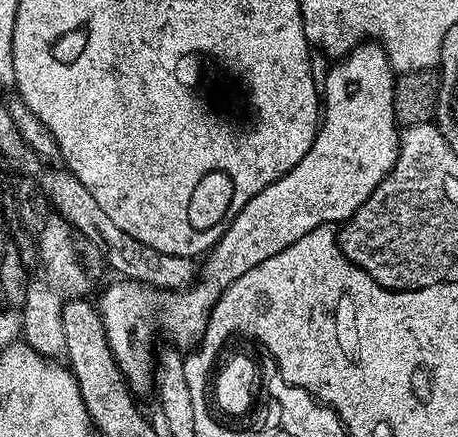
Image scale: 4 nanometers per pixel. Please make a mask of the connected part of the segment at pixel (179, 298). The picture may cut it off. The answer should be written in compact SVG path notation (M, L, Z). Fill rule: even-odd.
M354 44L344 57L328 66L323 82L323 112L319 117L317 138L311 143L311 151L307 151L307 155L303 155L303 159L299 159L299 163L295 163L295 167L291 167L287 175L263 187L263 191L259 191L259 195L251 198L243 211L239 211L239 215L231 219L227 231L223 231L213 248L204 254L196 280L184 289L150 289L148 285L138 281L117 279L114 280L114 285L109 285L102 291L101 298L96 298L95 308L100 314L109 350L117 361L122 378L134 394L140 395L148 389L150 392L154 384L153 328L157 321L161 324L162 331L174 341L170 341L174 346L196 346L207 327L215 303L221 298L223 291L227 291L227 287L231 287L231 283L239 279L239 275L247 275L247 271L251 271L251 267L259 267L263 259L271 259L271 255L287 251L291 243L303 239L303 235L307 235L307 231L315 231L315 227L336 226L348 221L351 215L355 215L355 211L359 211L359 207L363 207L363 203L367 203L375 187L379 187L381 180L393 170L397 162L399 126L393 110L394 80L393 68L389 66L385 50L380 45Z

